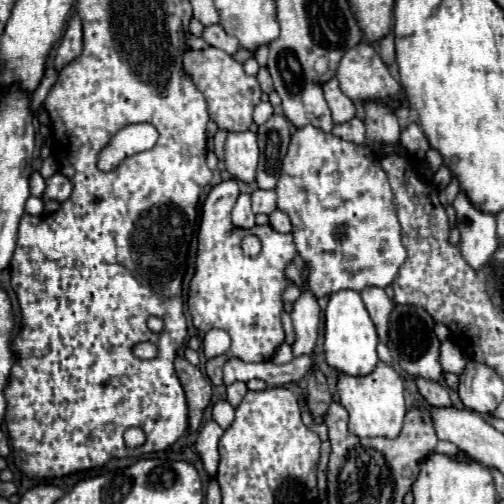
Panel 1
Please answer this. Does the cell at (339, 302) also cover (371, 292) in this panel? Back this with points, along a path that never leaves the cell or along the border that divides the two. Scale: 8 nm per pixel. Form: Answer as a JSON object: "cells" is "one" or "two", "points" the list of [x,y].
{"cells":"two","points":[[359,292],[370,314],[370,319],[372,319],[372,323],[375,325],[379,342]]}

